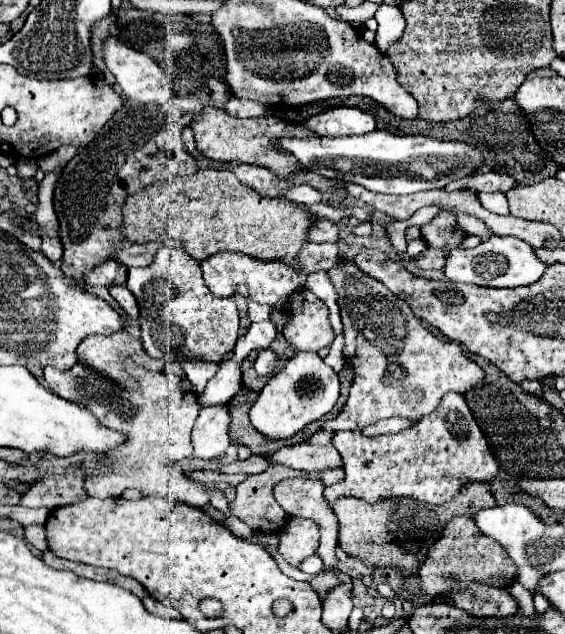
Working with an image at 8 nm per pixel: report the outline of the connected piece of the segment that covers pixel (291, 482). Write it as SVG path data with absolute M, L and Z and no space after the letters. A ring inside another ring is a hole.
M290 477L282 479L280 483L274 485L274 497L276 501L286 509L290 517L304 517L304 519L314 519L320 529L320 547L318 547L318 557L322 557L324 567L328 569L338 569L338 559L334 555L338 547L338 521L330 509L330 505L324 499L324 483L320 479L304 479L304 477Z

